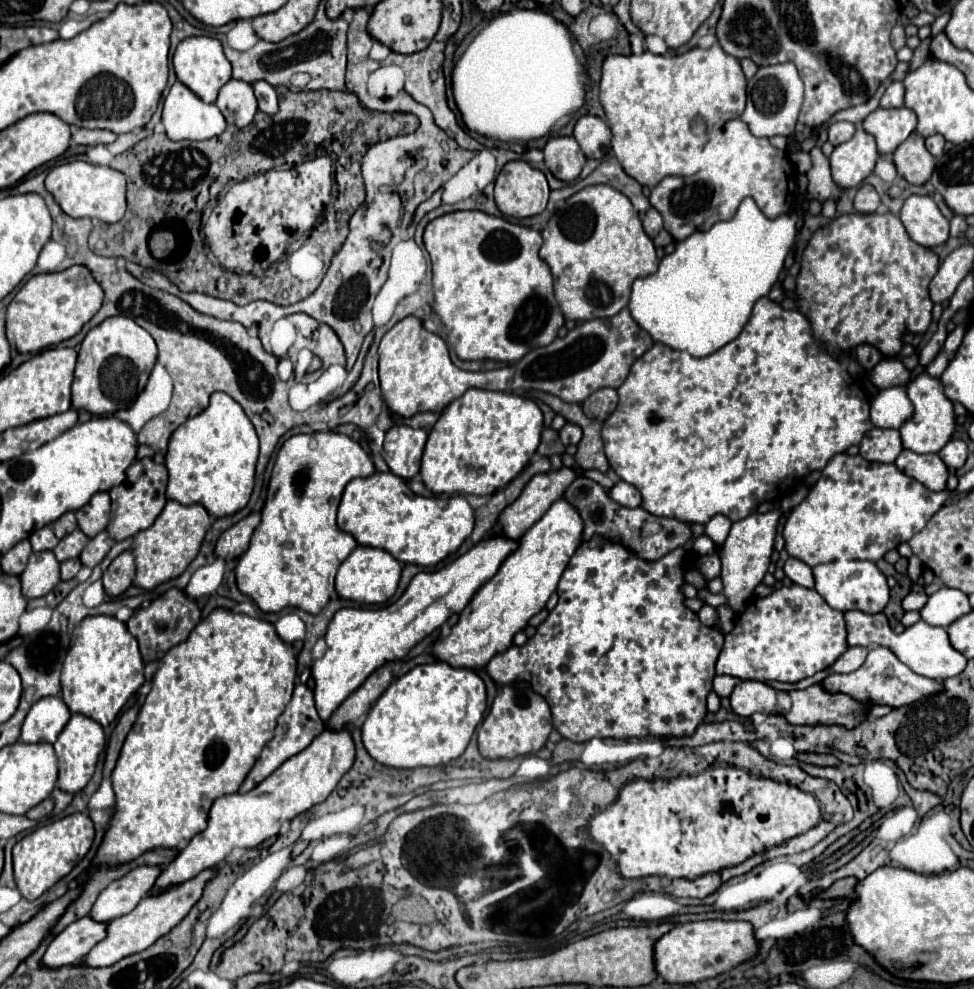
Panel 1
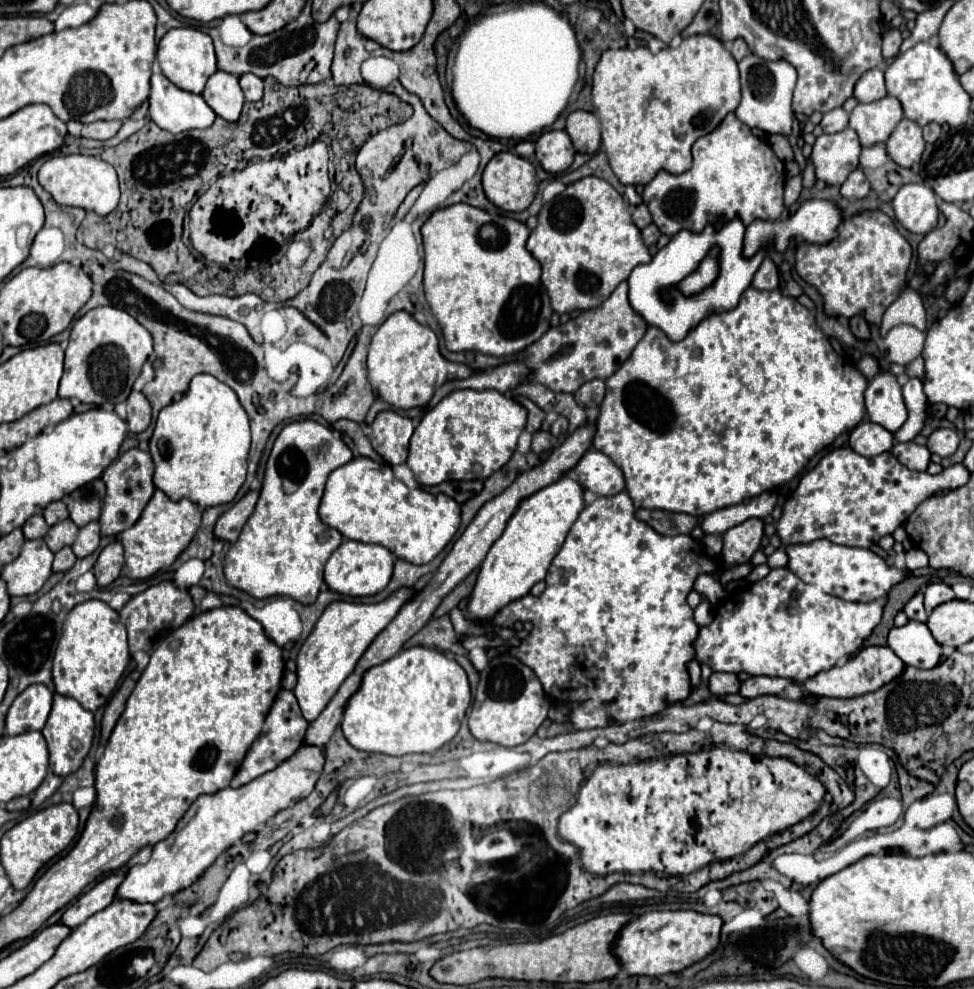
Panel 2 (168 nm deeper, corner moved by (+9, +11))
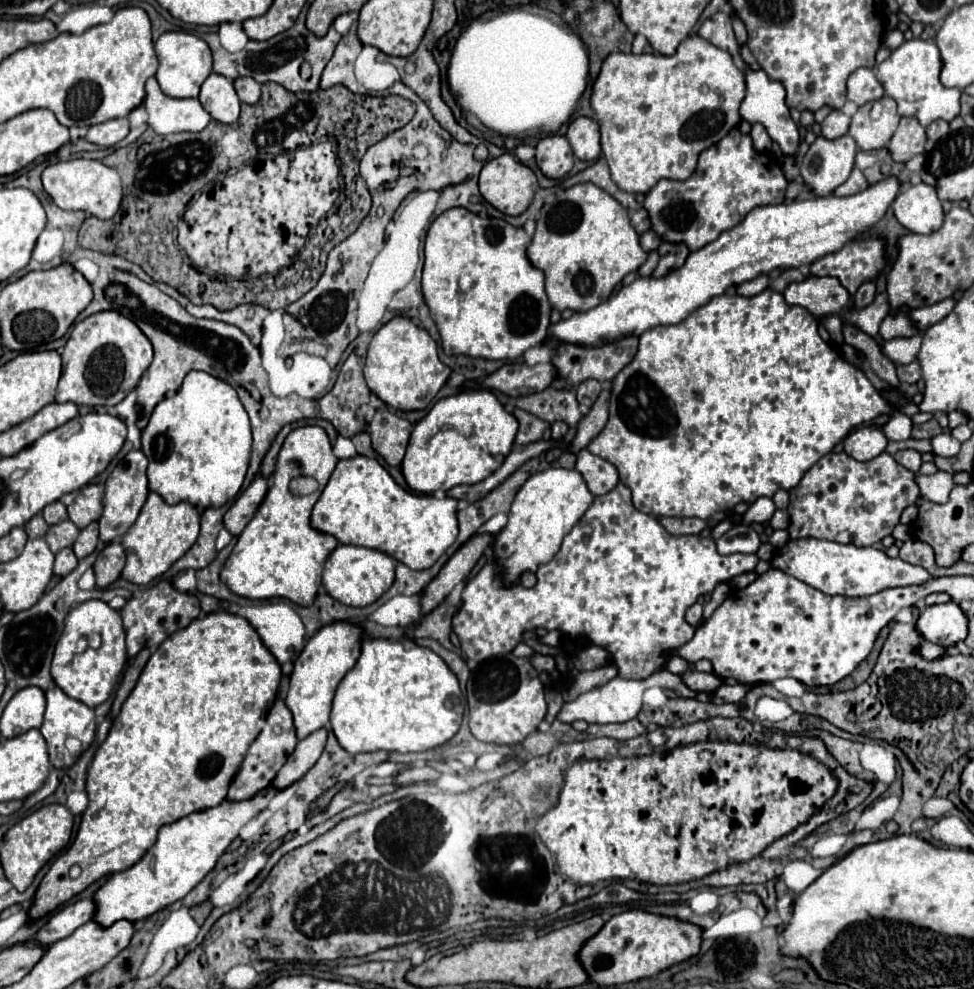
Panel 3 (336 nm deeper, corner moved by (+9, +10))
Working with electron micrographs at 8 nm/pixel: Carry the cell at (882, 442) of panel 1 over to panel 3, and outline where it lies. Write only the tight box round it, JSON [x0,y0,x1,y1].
[844,426,888,462]

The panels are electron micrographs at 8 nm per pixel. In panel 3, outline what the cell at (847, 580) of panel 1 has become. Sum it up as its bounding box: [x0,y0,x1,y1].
[772,538,932,596]

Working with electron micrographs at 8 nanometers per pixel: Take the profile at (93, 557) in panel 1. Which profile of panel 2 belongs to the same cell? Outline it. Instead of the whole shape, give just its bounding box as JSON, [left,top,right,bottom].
[72,521,100,557]

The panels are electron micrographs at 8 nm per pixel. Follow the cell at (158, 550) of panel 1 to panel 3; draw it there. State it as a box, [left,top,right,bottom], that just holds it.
[121,492,200,584]

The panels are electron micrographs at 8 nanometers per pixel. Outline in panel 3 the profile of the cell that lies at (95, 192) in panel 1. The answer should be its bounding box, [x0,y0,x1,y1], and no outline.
[42,158,122,220]

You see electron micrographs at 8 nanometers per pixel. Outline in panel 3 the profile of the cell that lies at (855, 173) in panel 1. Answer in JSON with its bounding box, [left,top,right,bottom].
[800,134,858,196]

